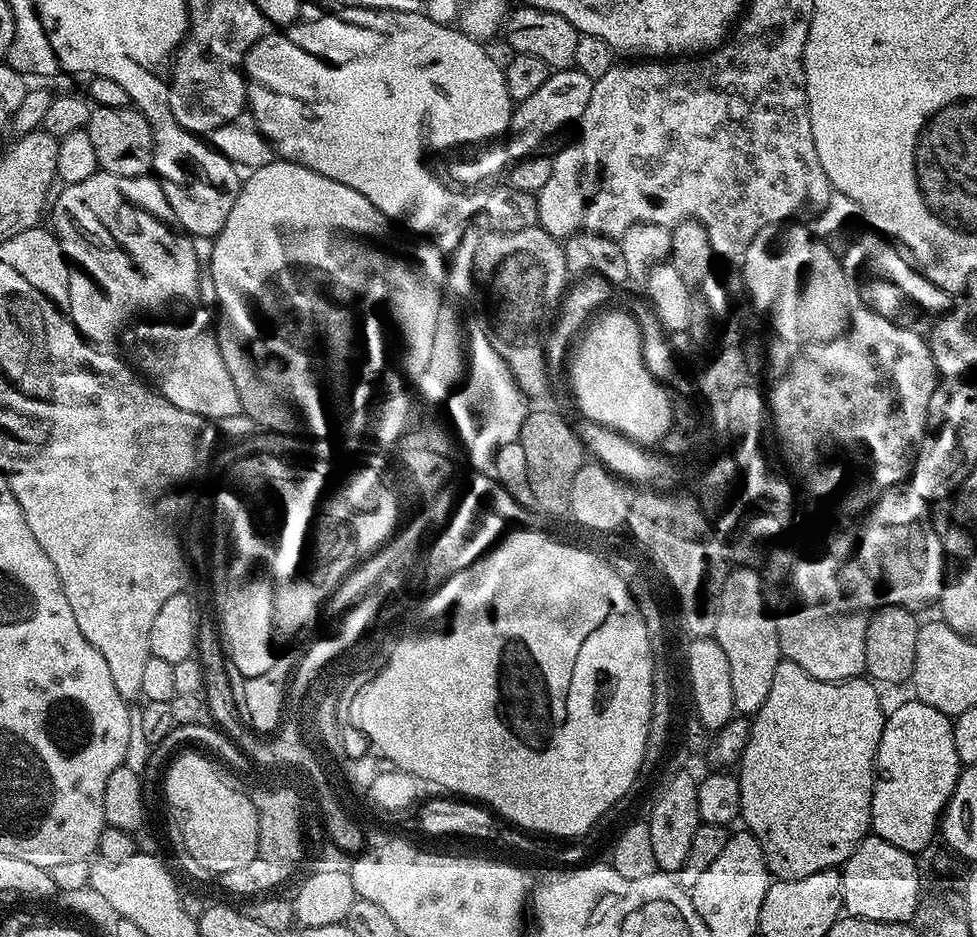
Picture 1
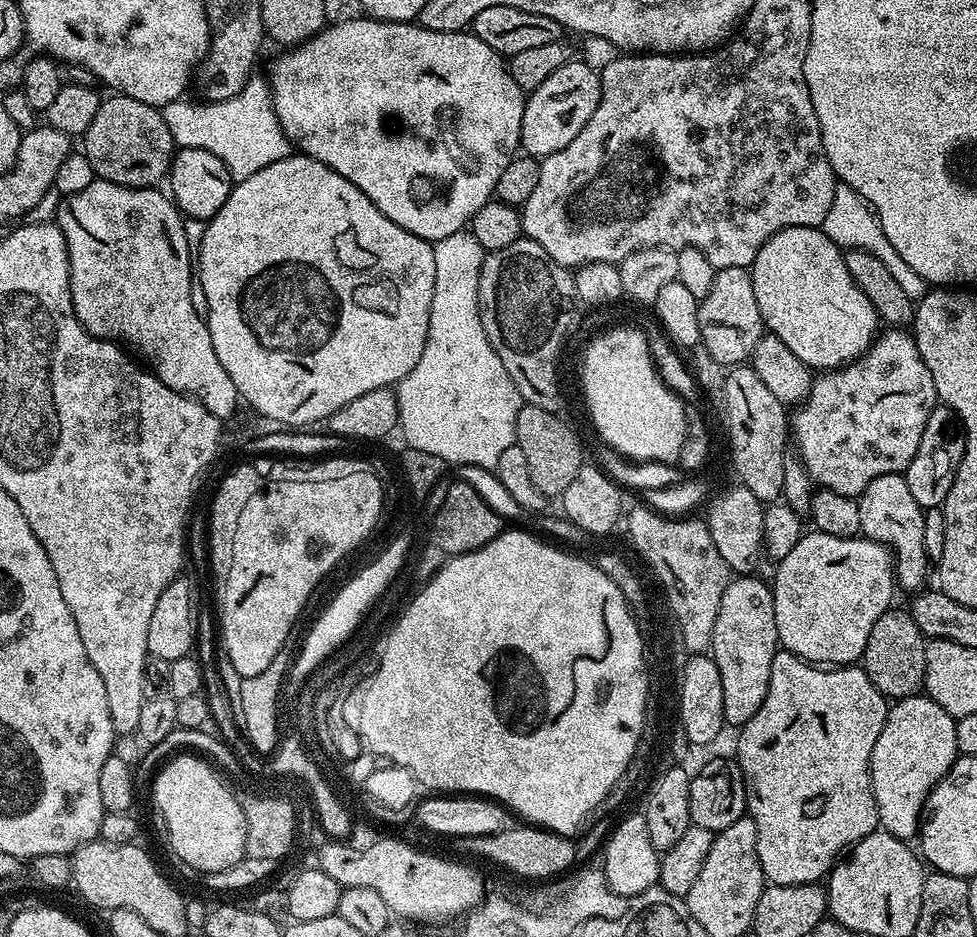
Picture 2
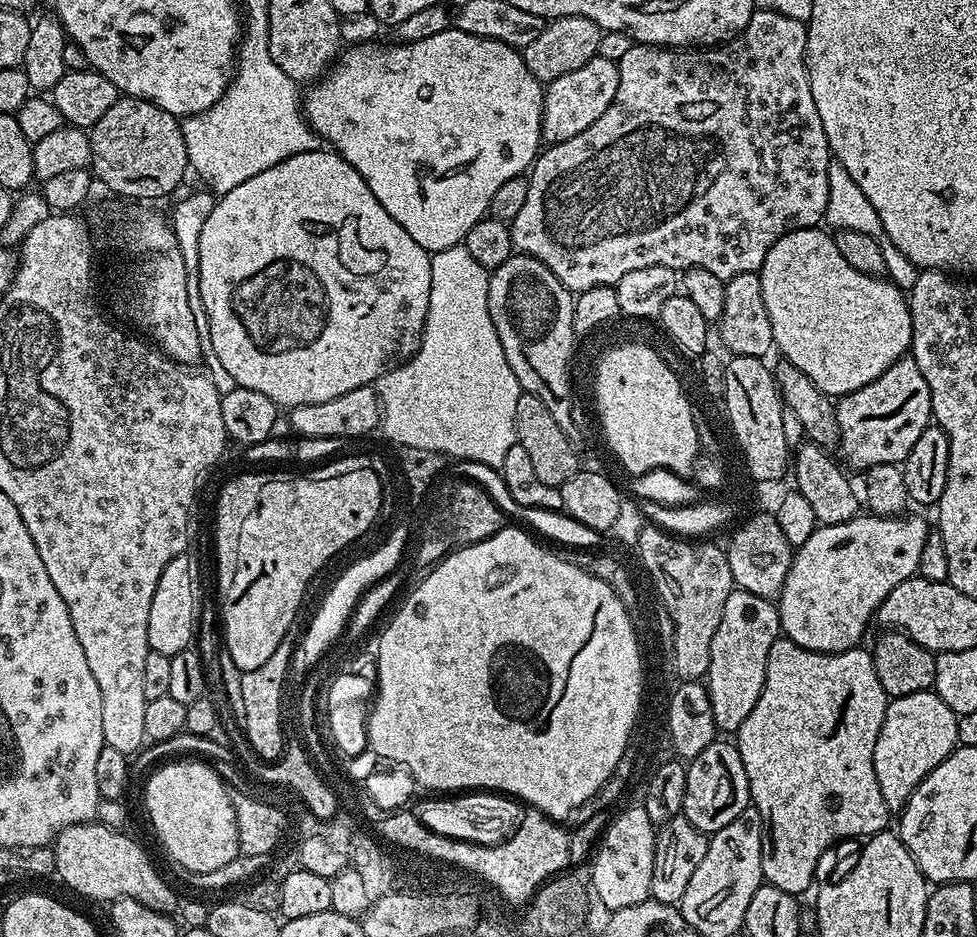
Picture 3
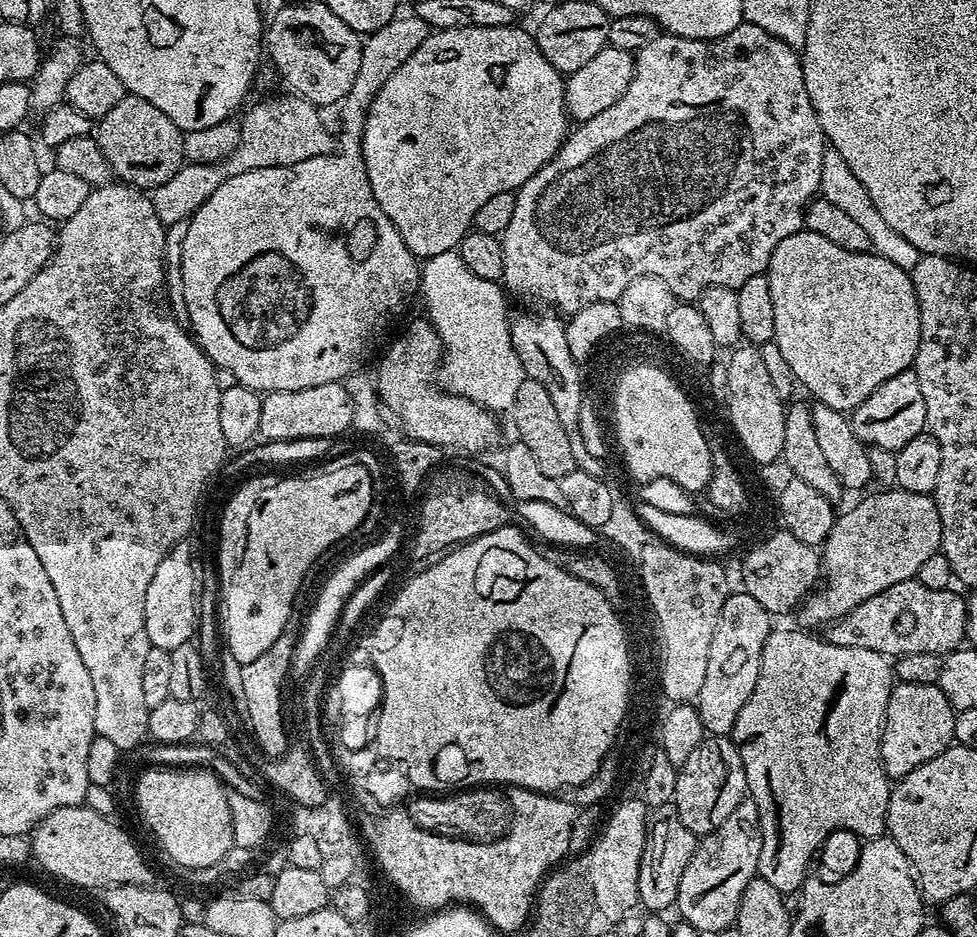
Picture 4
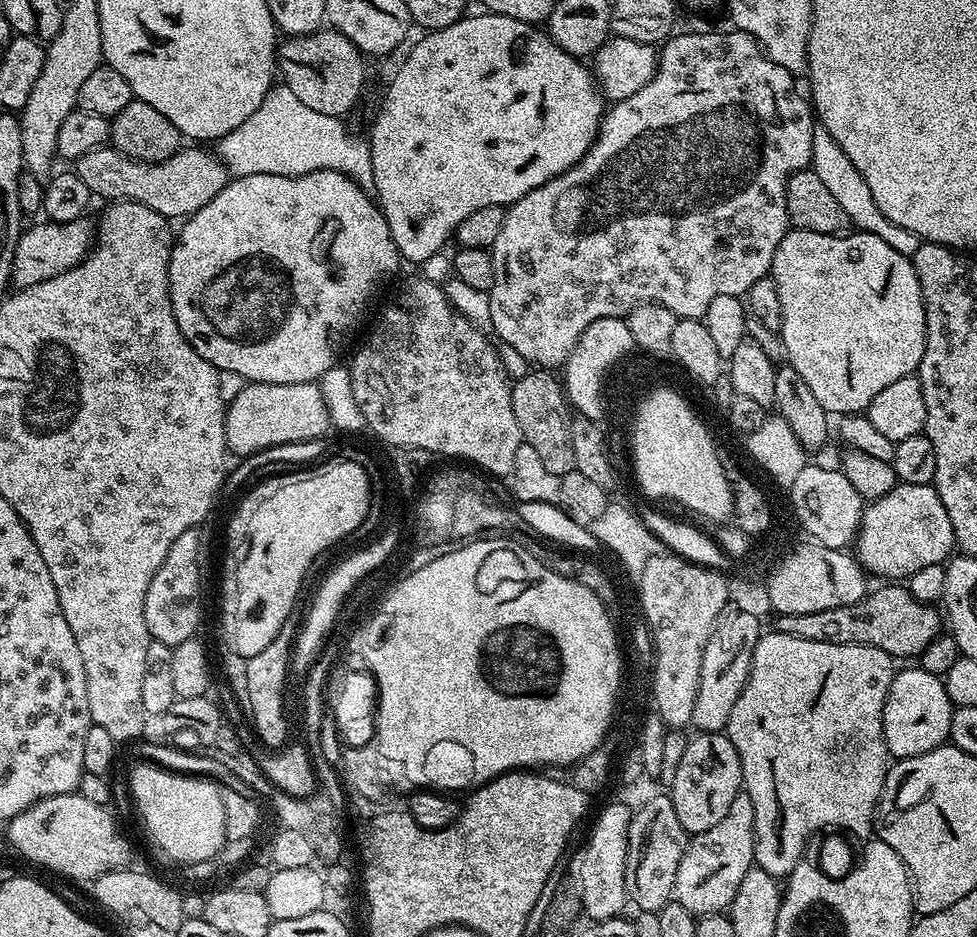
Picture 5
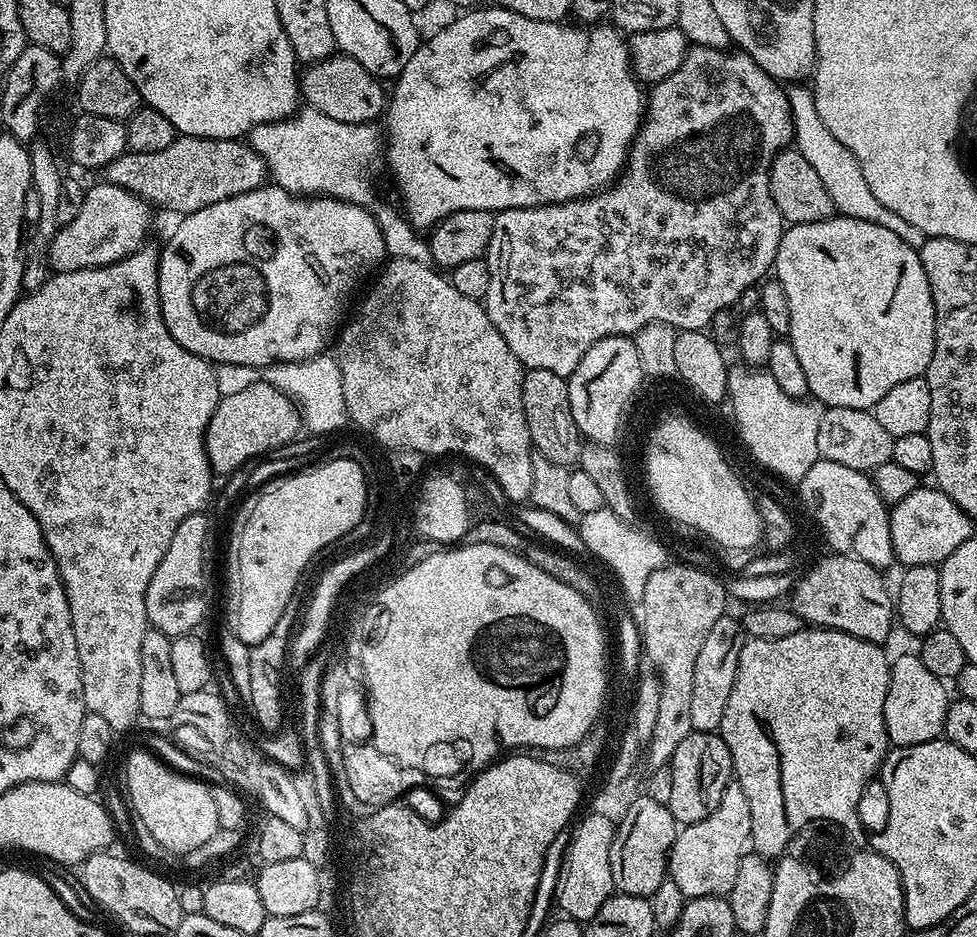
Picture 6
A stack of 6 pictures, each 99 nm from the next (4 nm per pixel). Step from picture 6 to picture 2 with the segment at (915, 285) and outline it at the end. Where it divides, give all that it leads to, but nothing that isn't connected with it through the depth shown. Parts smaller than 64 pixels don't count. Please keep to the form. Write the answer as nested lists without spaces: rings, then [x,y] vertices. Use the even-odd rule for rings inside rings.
[[[784,228],[778,234],[774,234],[758,250],[758,258],[754,258],[750,271],[754,282],[754,298],[758,298],[758,310],[764,319],[765,329],[771,335],[782,338],[782,342],[786,342],[786,346],[790,346],[790,351],[798,354],[798,358],[802,358],[802,362],[808,368],[813,370],[842,368],[844,365],[858,359],[876,339],[878,335],[878,327],[876,328],[878,317],[874,306],[870,306],[870,298],[866,298],[866,294],[862,294],[862,290],[858,290],[854,278],[850,278],[850,270],[846,270],[844,252],[834,242],[830,242],[830,238],[820,228]]]

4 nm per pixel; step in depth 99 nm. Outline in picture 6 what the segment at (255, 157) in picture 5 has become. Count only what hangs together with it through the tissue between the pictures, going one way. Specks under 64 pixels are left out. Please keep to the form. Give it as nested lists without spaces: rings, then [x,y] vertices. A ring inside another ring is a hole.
[[[309,108],[301,109],[296,113],[293,113],[291,116],[284,120],[275,120],[273,123],[264,123],[262,126],[252,128],[252,131],[249,132],[248,135],[248,143],[254,149],[254,151],[262,157],[264,160],[264,164],[267,166],[269,171],[269,177],[273,183],[279,185],[280,188],[286,189],[289,195],[301,195],[305,198],[311,198],[315,195],[326,195],[335,200],[346,200],[352,204],[362,205],[370,209],[373,216],[376,217],[377,220],[380,221],[380,229],[382,230],[382,238],[386,242],[386,246],[388,247],[387,255],[389,257],[395,258],[397,256],[401,256],[402,258],[410,258],[414,262],[422,262],[423,264],[429,263],[432,259],[432,255],[430,254],[430,250],[428,249],[428,241],[423,237],[418,238],[417,231],[412,227],[411,224],[408,223],[407,219],[399,211],[396,212],[392,208],[387,208],[386,205],[383,204],[382,201],[378,200],[378,196],[376,194],[376,190],[370,179],[367,178],[370,172],[370,164],[375,160],[378,150],[382,148],[382,134],[380,134],[377,130],[378,127],[373,121],[368,121],[366,123],[348,123],[348,122],[339,122],[335,121],[334,118],[329,118],[322,114],[320,111],[314,111]]]

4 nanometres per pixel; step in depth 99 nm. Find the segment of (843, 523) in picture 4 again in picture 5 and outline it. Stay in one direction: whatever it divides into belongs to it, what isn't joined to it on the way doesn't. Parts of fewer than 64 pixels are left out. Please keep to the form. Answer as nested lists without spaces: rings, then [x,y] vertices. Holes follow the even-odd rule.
[[[897,483],[890,494],[871,501],[864,509],[860,531],[854,541],[854,556],[865,573],[885,576],[888,582],[900,582],[913,576],[922,566],[944,564],[956,548],[950,514],[942,506],[932,484]]]

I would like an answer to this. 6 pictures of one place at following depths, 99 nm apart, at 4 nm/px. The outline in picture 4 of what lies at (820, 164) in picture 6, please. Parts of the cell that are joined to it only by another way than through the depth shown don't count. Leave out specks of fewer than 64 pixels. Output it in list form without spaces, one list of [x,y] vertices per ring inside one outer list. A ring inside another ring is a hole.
[[[831,150],[825,151],[822,158],[822,182],[819,195],[826,202],[840,207],[865,234],[870,234],[871,251],[875,252],[877,256],[894,262],[894,266],[902,266],[902,270],[906,270],[909,274],[914,270],[914,266],[918,266],[918,258],[922,255],[918,246],[906,242],[906,238],[902,238],[902,234],[898,234],[898,230],[893,230],[886,223],[886,218],[882,218],[882,214],[878,214],[874,202],[870,202],[870,194],[866,194],[866,186],[862,186],[862,182],[858,182],[858,178],[854,178],[854,170],[850,170],[850,166],[846,166],[842,154]]]

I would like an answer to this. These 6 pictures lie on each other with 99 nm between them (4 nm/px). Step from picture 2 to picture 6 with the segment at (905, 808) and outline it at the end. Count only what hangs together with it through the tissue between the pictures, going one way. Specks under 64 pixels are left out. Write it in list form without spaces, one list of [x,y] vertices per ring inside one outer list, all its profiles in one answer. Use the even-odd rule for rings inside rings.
[[[919,655],[900,656],[891,661],[892,673],[890,686],[886,690],[884,703],[884,721],[888,731],[889,745],[905,748],[918,746],[922,742],[937,739],[944,731],[946,710],[950,703],[950,695],[945,681],[938,679],[926,666],[922,666]]]

